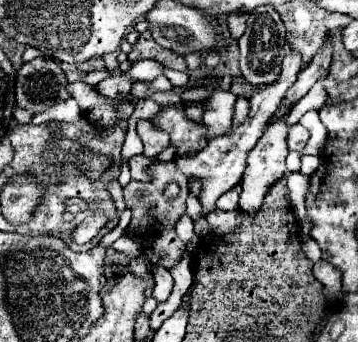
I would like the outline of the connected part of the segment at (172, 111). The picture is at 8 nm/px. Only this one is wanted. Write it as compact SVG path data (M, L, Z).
M160 107L152 125L170 135L170 145L176 147L176 157L194 157L212 141L212 137L206 137L208 127L188 119L184 107Z

